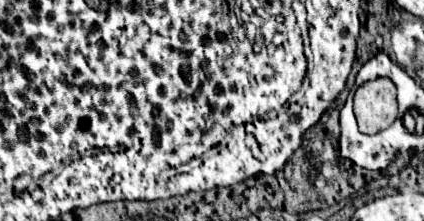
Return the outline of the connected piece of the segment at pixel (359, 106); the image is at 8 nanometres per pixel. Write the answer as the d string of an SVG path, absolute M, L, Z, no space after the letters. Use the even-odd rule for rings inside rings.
M389 79L363 83L355 93L353 109L361 133L373 135L387 129L397 117L395 85Z

